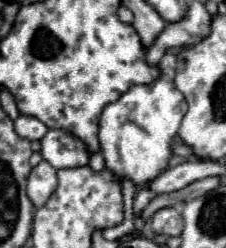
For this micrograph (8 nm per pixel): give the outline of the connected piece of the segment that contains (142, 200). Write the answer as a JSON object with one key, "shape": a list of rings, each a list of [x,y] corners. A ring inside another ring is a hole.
{"shape":[[[144,188],[142,192],[138,192],[138,194],[136,194],[136,198],[134,198],[134,208],[132,208],[134,218],[138,218],[138,214],[144,210],[144,206],[146,206],[154,196],[156,196],[156,194],[154,194],[152,190],[148,190],[148,188]]]}

